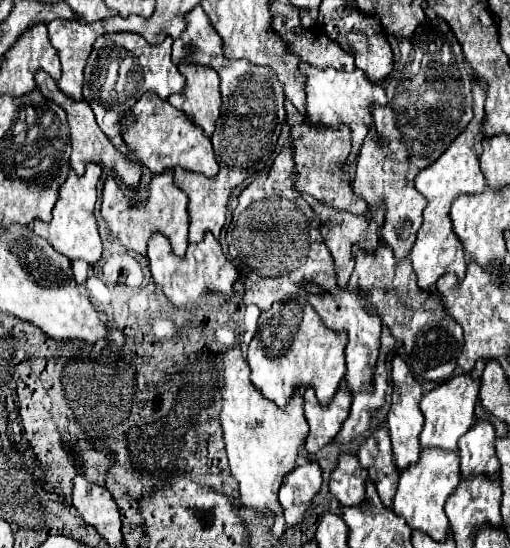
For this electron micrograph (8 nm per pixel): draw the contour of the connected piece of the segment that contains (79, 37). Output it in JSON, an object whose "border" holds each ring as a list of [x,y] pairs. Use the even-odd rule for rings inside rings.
{"border":[[[109,17],[109,19],[101,19],[101,21],[95,21],[95,23],[79,23],[75,19],[55,19],[47,25],[49,29],[49,41],[51,45],[57,49],[59,53],[59,59],[61,59],[61,67],[63,67],[63,75],[59,79],[59,89],[69,95],[71,99],[77,99],[81,101],[83,99],[83,69],[85,69],[85,63],[89,59],[89,53],[93,51],[93,43],[105,35],[105,33],[111,33],[111,31],[117,31],[117,21],[121,17]]]}

